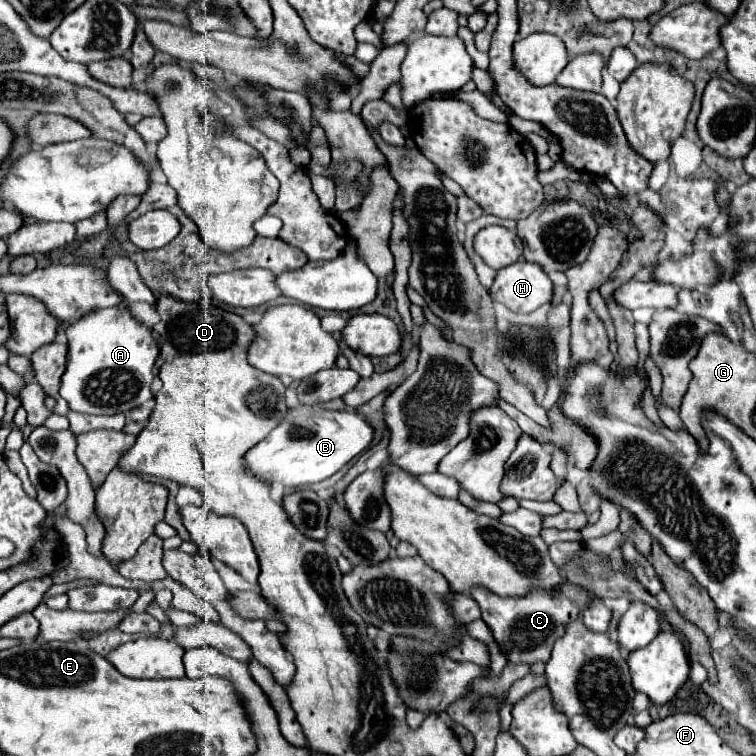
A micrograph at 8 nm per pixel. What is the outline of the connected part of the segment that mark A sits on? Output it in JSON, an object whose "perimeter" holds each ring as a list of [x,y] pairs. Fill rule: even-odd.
{"perimeter":[[[126,306],[94,310],[70,324],[66,330],[68,336],[68,366],[62,376],[60,396],[70,404],[72,410],[84,414],[118,414],[122,406],[122,414],[128,414],[132,408],[142,406],[152,398],[152,380],[154,380],[154,364],[160,354],[152,330],[136,320]]]}

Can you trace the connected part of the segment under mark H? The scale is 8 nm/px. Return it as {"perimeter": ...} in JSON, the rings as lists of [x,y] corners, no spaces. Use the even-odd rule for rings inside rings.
{"perimeter":[[[516,262],[498,270],[490,296],[512,312],[534,312],[552,302],[552,280],[534,262]]]}

